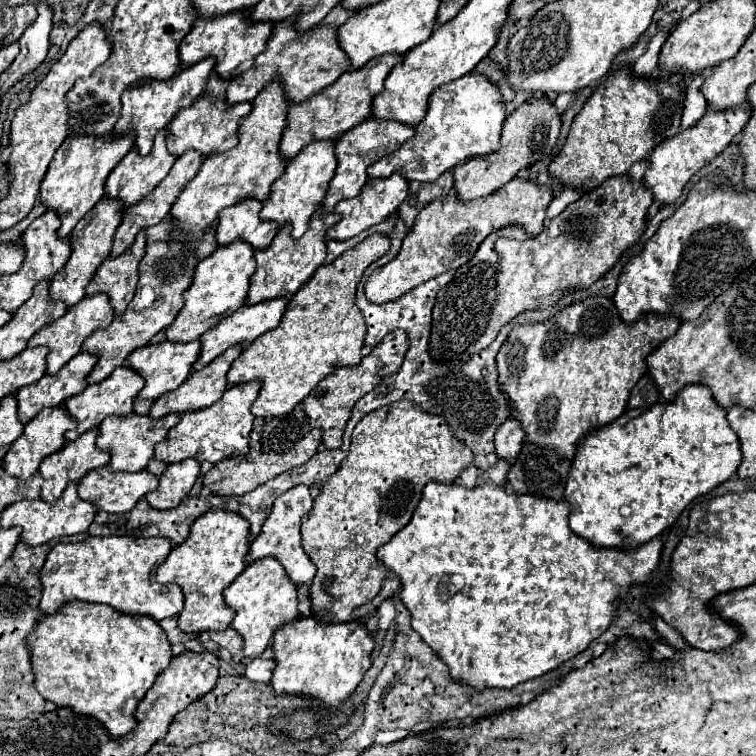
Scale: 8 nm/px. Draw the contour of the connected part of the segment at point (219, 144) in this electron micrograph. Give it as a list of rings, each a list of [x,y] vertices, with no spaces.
[[[201,95],[187,111],[181,111],[167,127],[167,149],[171,155],[179,157],[185,151],[199,151],[203,157],[209,157],[213,153],[221,153],[231,149],[239,139],[239,123],[243,117],[247,117],[251,111],[251,103],[241,103],[233,107],[225,107],[223,101],[217,101],[209,95]]]

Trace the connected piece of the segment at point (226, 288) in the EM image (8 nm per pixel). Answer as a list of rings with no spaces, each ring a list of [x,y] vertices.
[[[235,241],[229,247],[219,247],[213,255],[203,259],[197,269],[191,287],[185,291],[185,305],[179,311],[177,319],[165,329],[167,341],[189,343],[199,339],[203,333],[211,331],[223,317],[235,313],[247,297],[249,277],[255,273],[253,247],[243,241]]]

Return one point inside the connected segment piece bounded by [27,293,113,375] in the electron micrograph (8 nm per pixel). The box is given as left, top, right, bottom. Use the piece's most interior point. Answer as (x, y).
(63, 337)

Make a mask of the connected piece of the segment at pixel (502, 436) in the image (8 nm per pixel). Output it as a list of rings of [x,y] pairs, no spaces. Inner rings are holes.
[[[507,419],[495,433],[495,453],[499,459],[513,463],[523,445],[523,429],[519,421]]]

